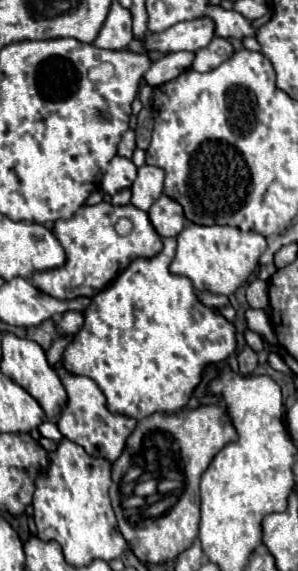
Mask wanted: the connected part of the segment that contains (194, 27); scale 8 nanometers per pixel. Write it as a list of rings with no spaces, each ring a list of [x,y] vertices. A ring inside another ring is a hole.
[[[195,18],[187,22],[179,22],[171,26],[169,30],[161,34],[147,34],[145,36],[145,48],[149,52],[179,52],[189,50],[197,52],[199,48],[205,48],[215,36],[215,24],[211,18]]]

